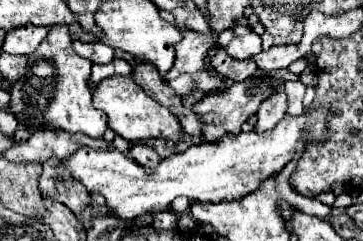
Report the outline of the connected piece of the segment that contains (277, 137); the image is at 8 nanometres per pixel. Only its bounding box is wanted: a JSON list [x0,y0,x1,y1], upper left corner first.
[55,106,331,222]

